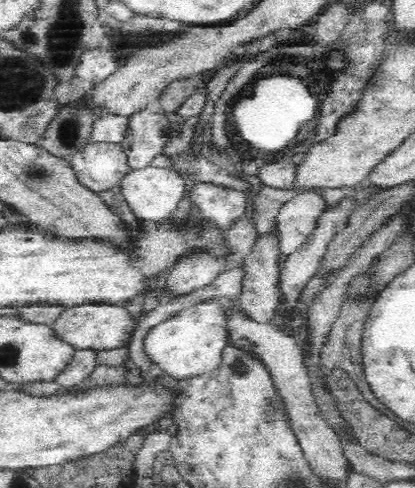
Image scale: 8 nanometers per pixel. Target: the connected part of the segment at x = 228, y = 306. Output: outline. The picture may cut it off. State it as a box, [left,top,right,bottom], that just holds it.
[146,296,239,380]

